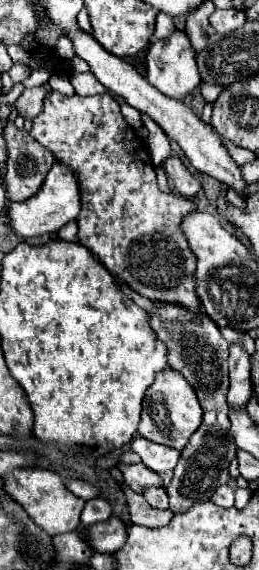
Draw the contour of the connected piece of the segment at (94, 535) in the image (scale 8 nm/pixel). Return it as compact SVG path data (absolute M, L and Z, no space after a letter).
M111 516L105 522L89 526L87 536L91 536L93 548L97 552L117 552L127 542L127 524Z

